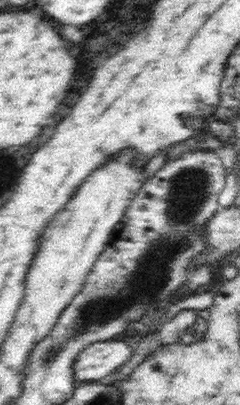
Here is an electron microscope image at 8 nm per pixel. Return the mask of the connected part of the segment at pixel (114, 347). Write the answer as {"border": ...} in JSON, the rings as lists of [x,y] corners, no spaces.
{"border":[[[115,339],[87,345],[75,360],[72,369],[75,380],[101,381],[125,364],[131,347]]]}

